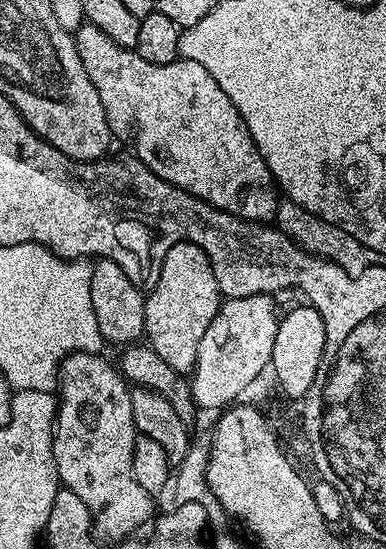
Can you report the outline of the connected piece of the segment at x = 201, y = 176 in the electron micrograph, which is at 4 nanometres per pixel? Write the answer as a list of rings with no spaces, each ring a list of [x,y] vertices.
[[[89,22],[78,27],[73,38],[81,65],[85,65],[85,73],[89,73],[89,81],[93,81],[93,89],[97,89],[101,97],[101,105],[105,105],[105,117],[116,140],[128,139],[130,150],[142,163],[149,165],[157,177],[185,189],[206,203],[248,221],[274,220],[277,184],[271,178],[271,170],[261,157],[241,113],[237,113],[225,89],[213,81],[213,73],[197,65],[197,61],[181,58],[169,65],[153,65],[153,61],[145,61],[145,57],[132,48],[117,45],[117,41]]]

